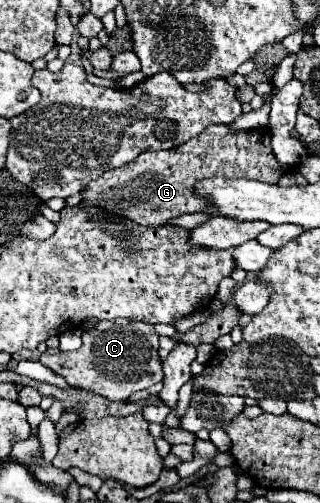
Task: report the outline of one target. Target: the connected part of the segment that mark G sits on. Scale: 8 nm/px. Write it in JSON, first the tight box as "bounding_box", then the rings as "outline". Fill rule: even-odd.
{"bounding_box":[84,124,292,226],"outline":[[[214,124],[202,130],[198,138],[190,138],[174,150],[146,152],[122,168],[106,170],[100,178],[92,180],[86,186],[84,202],[100,206],[144,226],[162,226],[182,214],[206,212],[210,210],[210,206],[206,206],[206,198],[198,198],[198,194],[194,194],[194,182],[226,176],[278,184],[284,174],[292,172],[292,168],[282,166],[276,160],[270,140],[272,132],[268,128],[234,130],[232,126]]]}

